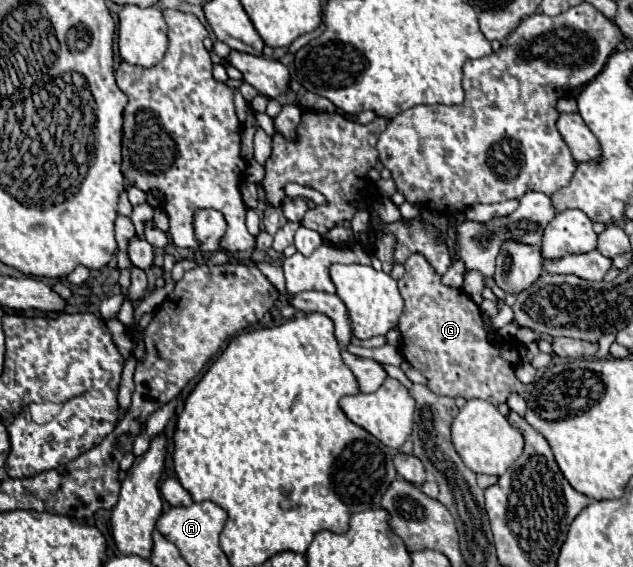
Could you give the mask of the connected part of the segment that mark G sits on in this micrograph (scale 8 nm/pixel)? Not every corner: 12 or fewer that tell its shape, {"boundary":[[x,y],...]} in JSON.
{"boundary":[[421,253],[405,261],[401,353],[435,395],[525,395],[519,345]]}

